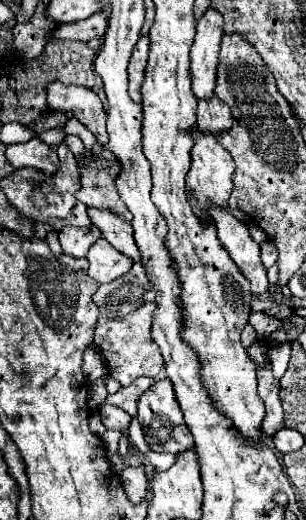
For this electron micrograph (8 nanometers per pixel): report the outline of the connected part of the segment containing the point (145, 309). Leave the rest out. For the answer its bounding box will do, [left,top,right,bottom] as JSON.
[92,268,164,386]

